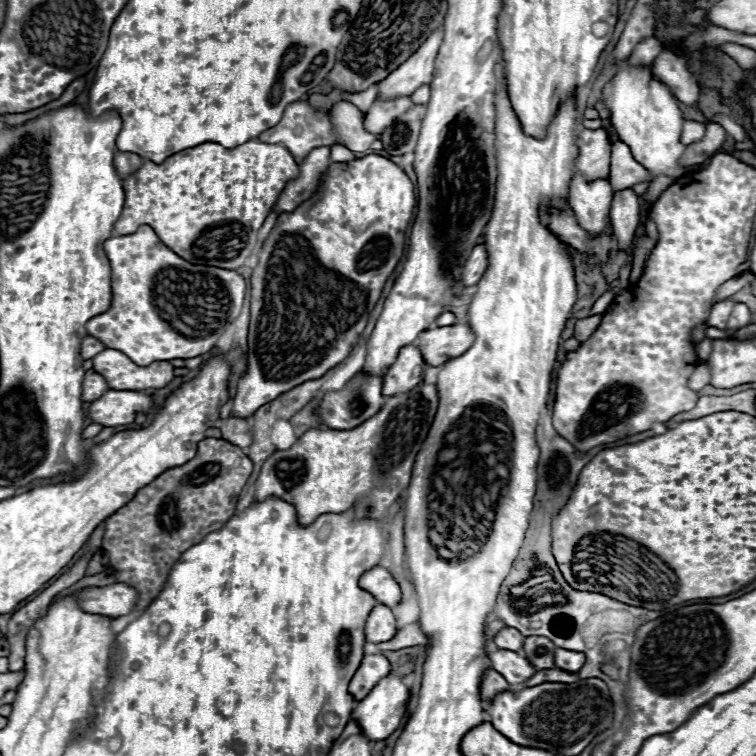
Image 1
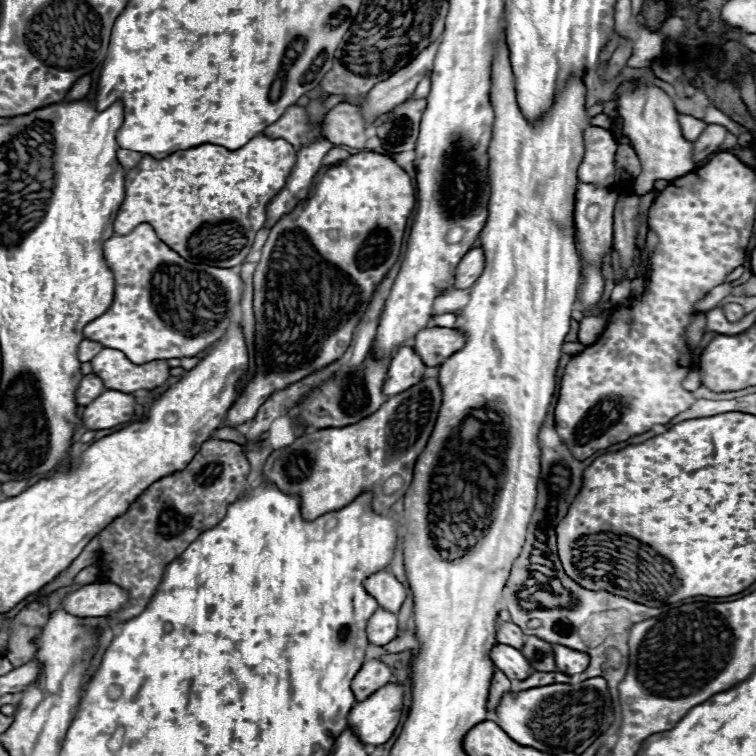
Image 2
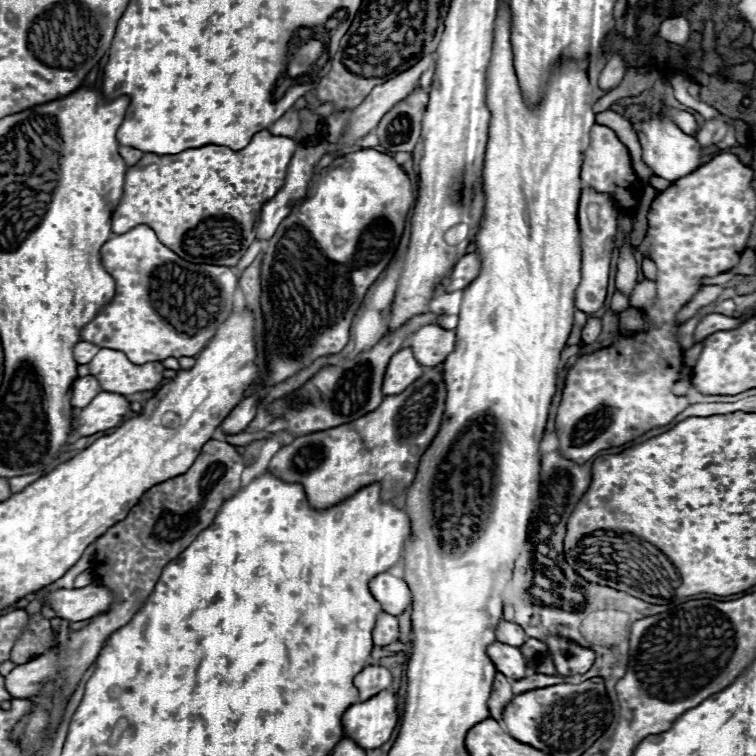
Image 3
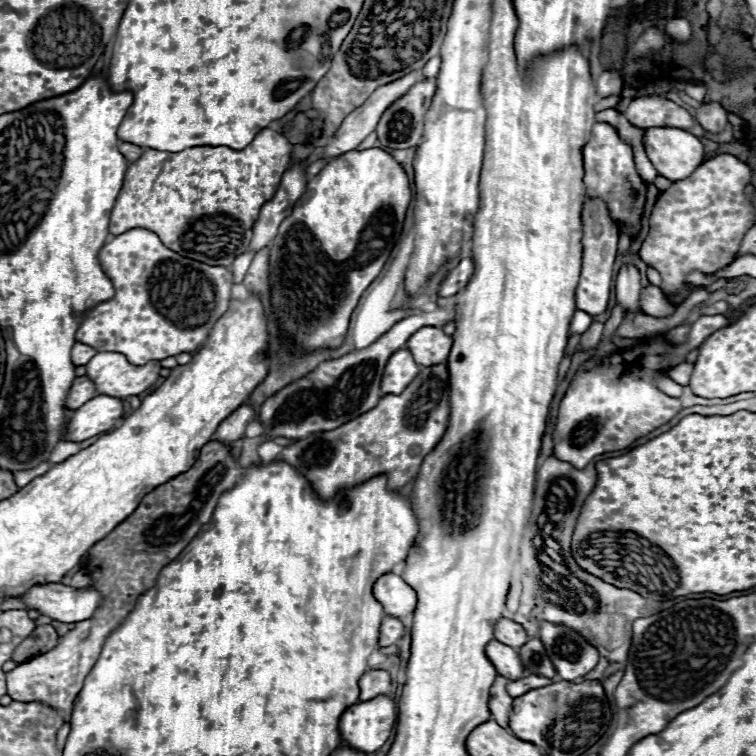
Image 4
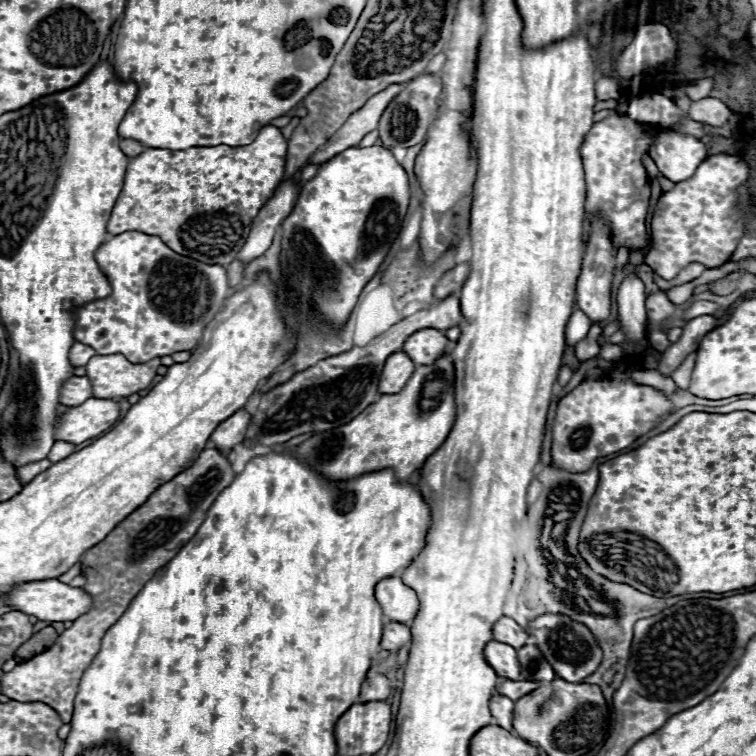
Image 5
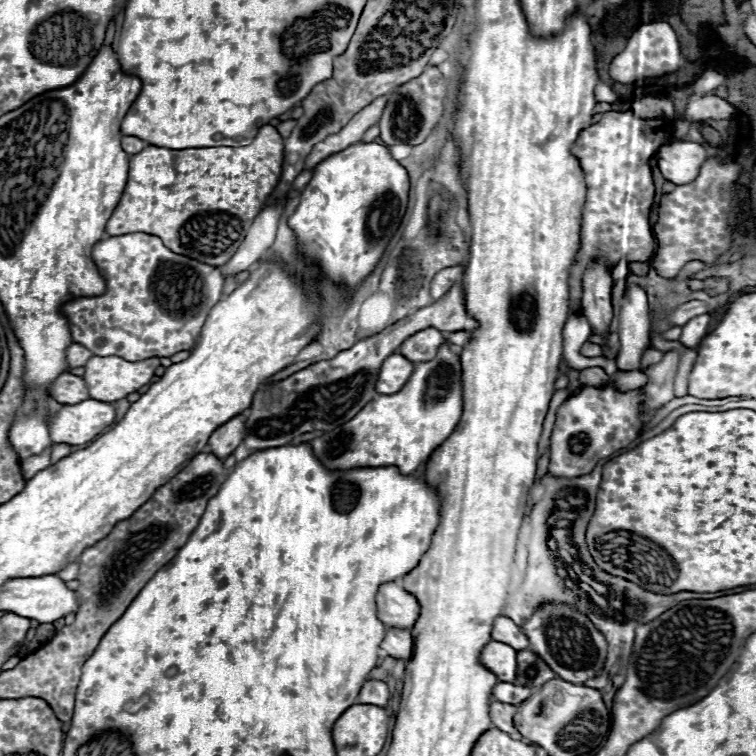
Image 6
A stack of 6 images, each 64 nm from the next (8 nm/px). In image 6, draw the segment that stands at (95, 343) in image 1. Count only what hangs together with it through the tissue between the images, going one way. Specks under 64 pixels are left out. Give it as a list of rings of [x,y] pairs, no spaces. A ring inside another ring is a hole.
[[[72,344],[68,350],[66,350],[66,362],[70,368],[76,368],[76,366],[84,366],[94,354],[84,348],[82,344]]]

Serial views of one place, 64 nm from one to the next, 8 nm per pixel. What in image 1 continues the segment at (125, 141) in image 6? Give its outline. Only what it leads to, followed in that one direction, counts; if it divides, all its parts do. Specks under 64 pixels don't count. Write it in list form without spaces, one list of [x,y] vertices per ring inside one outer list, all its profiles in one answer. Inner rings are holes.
[[[116,152],[114,154],[114,168],[120,178],[126,178],[134,170],[138,170],[142,166],[142,162],[144,160],[138,154],[130,154],[130,152]]]

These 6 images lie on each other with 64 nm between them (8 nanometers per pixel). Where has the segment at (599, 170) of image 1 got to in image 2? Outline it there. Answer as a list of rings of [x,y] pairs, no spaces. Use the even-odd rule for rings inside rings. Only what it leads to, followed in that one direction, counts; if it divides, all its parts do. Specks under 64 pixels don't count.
[[[586,128],[584,130],[584,158],[578,166],[578,180],[586,184],[600,184],[612,188],[616,182],[614,154],[616,140],[610,130]]]

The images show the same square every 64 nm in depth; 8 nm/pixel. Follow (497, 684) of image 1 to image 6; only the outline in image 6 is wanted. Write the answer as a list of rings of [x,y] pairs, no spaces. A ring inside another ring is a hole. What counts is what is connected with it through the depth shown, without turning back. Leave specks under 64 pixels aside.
[[[492,702],[490,704],[490,718],[492,718],[492,724],[496,728],[500,728],[502,732],[508,732],[512,738],[520,740],[522,734],[514,728],[512,724],[512,718],[516,714],[516,706],[514,704],[504,704],[504,702]]]

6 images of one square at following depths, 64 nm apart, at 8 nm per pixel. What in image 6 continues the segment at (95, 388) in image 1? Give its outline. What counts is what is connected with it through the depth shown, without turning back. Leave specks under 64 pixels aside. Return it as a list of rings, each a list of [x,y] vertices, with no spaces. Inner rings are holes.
[[[70,372],[60,374],[52,384],[52,398],[60,404],[78,404],[88,398],[88,388],[84,378]]]

